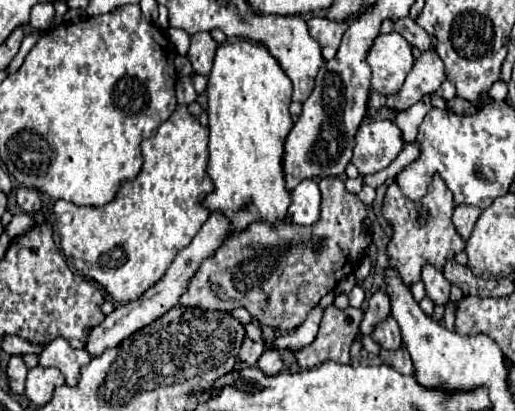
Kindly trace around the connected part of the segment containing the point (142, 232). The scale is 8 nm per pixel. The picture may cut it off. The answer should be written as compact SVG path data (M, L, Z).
M178 106L178 108L174 110L174 114L158 128L156 136L146 138L146 140L142 142L142 158L144 158L144 164L142 164L140 174L138 174L132 182L128 182L128 184L124 184L124 186L120 188L120 192L118 192L118 196L116 196L114 202L110 202L110 204L106 204L106 206L100 206L100 208L74 206L72 202L66 202L66 200L58 200L58 202L54 204L54 216L56 216L58 232L60 232L60 246L62 246L62 252L64 252L66 260L68 260L76 270L86 272L86 276L92 276L92 274L94 274L94 276L96 276L96 282L102 284L104 290L106 290L106 292L114 298L114 302L118 302L118 304L126 304L126 302L136 300L136 298L142 296L152 284L156 284L156 282L162 278L162 274L166 272L166 268L172 264L176 252L178 252L180 248L184 248L184 246L190 244L190 240L196 236L196 232L202 228L202 224L204 224L204 222L208 220L208 216L210 216L208 208L202 206L204 198L214 190L214 184L212 184L212 180L210 180L210 176L208 176L208 172L206 172L206 166L208 166L208 130L206 130L196 118L192 118L192 116L188 114L186 106Z

